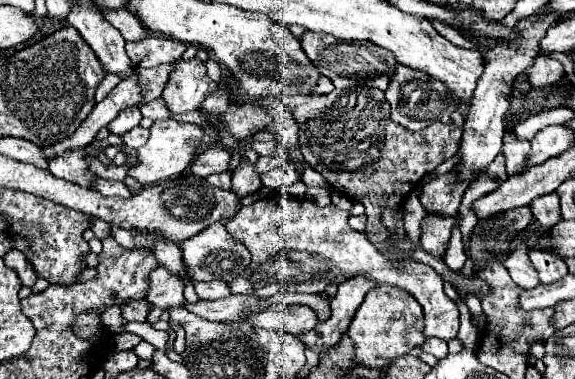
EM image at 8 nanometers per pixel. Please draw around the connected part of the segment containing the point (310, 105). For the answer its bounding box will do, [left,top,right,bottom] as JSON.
[285,86,463,260]

